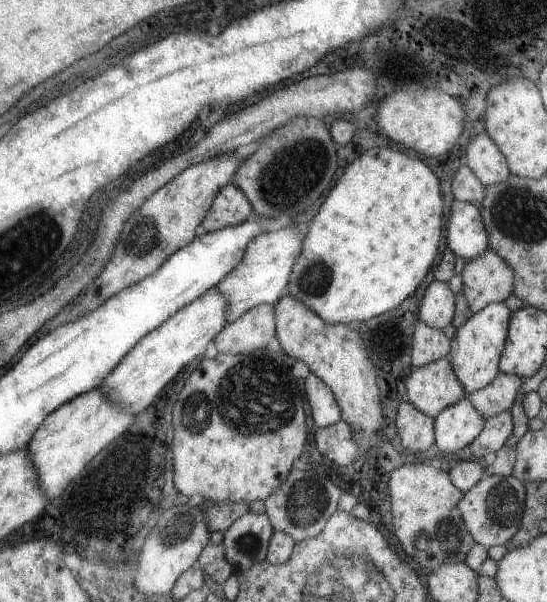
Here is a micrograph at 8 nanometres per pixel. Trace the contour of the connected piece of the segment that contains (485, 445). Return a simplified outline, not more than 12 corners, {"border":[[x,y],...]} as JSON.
{"border":[[510,410],[488,416],[467,447],[475,458],[490,457],[512,433]]}

